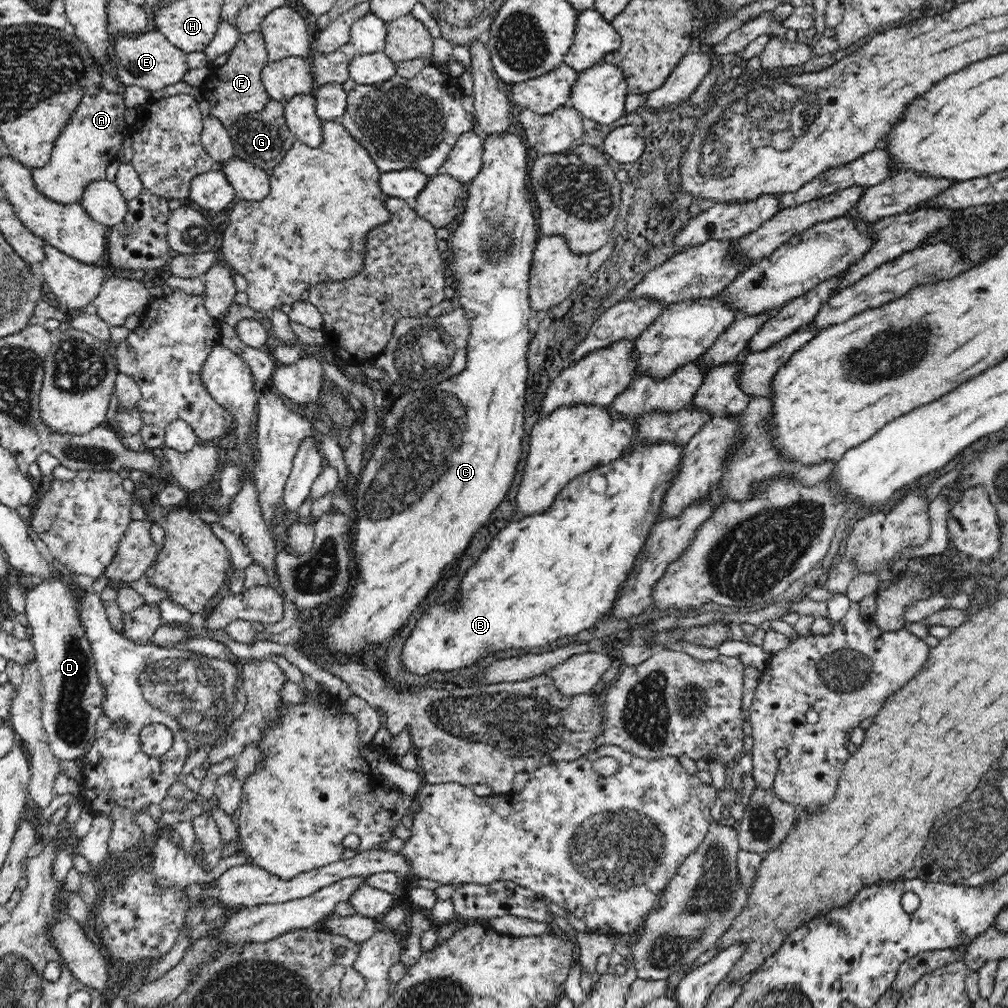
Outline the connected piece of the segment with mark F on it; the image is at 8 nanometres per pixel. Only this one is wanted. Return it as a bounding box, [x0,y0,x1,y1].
[201,29,272,128]

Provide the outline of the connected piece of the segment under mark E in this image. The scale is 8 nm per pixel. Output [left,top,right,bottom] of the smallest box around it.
[112,28,190,93]

